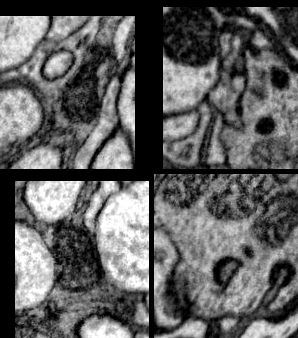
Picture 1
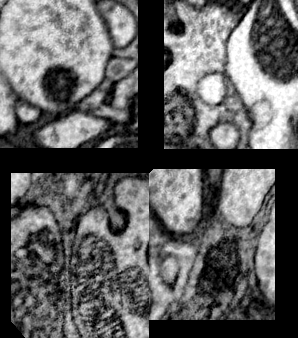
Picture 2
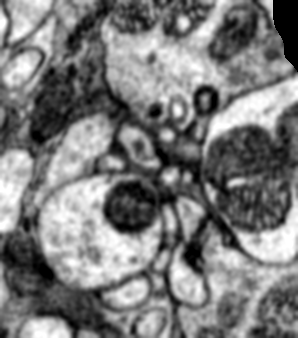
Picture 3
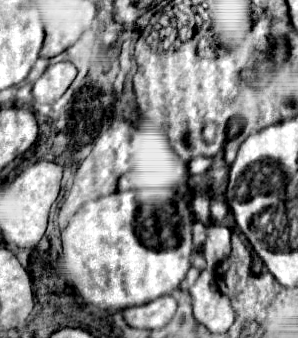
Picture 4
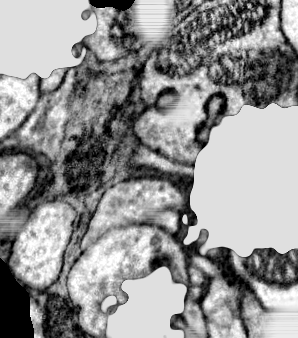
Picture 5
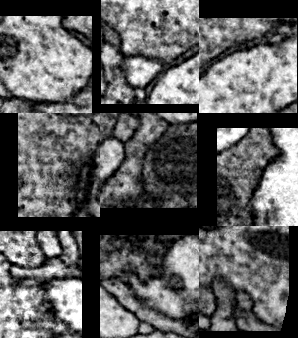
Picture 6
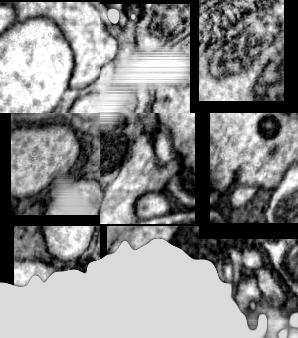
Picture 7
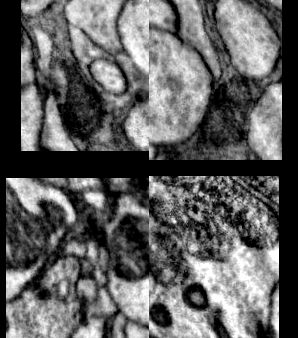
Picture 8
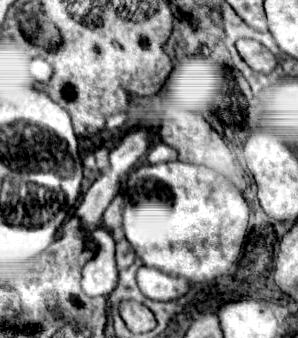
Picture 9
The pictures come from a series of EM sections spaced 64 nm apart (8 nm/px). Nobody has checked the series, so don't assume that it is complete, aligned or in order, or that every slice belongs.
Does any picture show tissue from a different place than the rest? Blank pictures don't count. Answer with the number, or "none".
6

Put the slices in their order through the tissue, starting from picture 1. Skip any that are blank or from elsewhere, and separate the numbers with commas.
1, 8, 7, 4, 3, 9, 2, 5

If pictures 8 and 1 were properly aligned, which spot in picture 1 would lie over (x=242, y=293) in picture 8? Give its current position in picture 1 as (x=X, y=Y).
(x=197, y=250)

